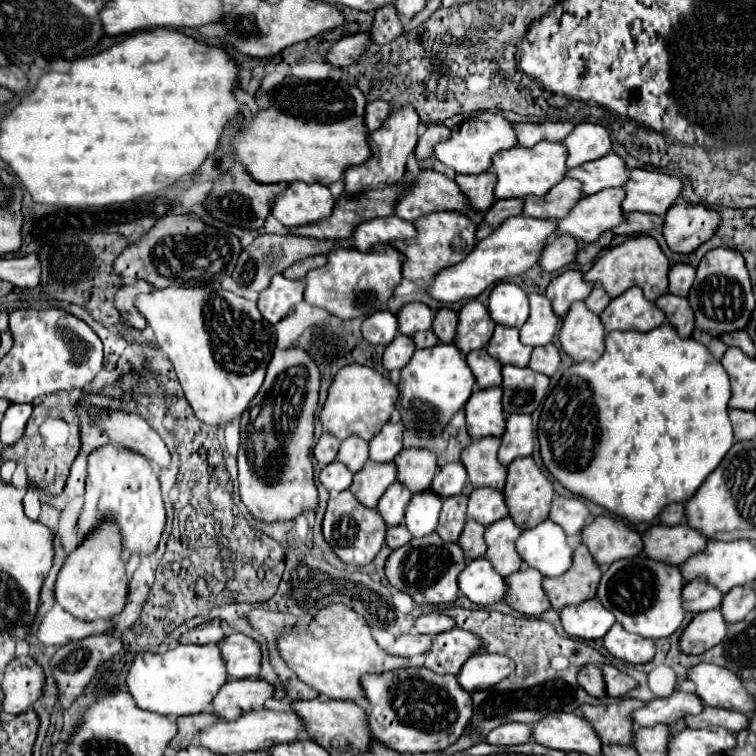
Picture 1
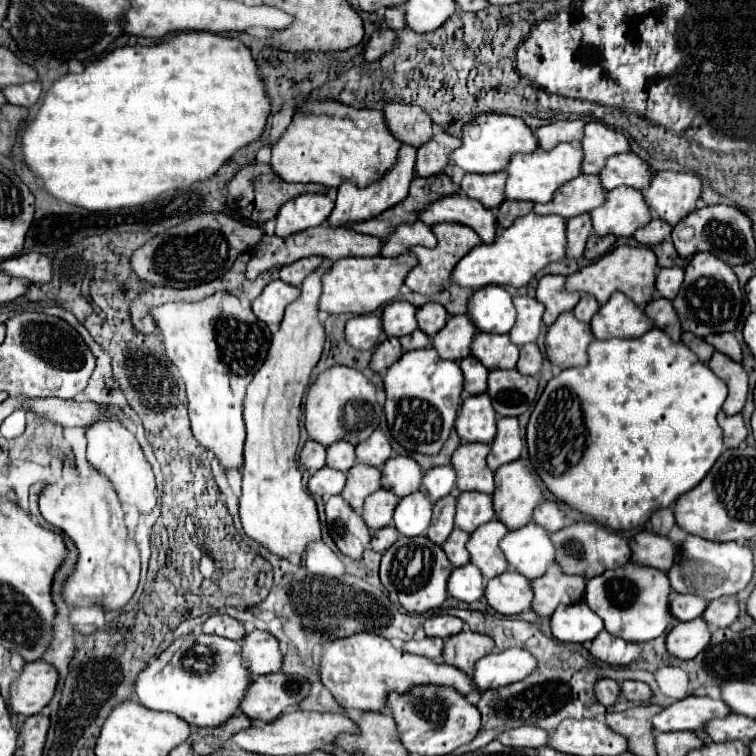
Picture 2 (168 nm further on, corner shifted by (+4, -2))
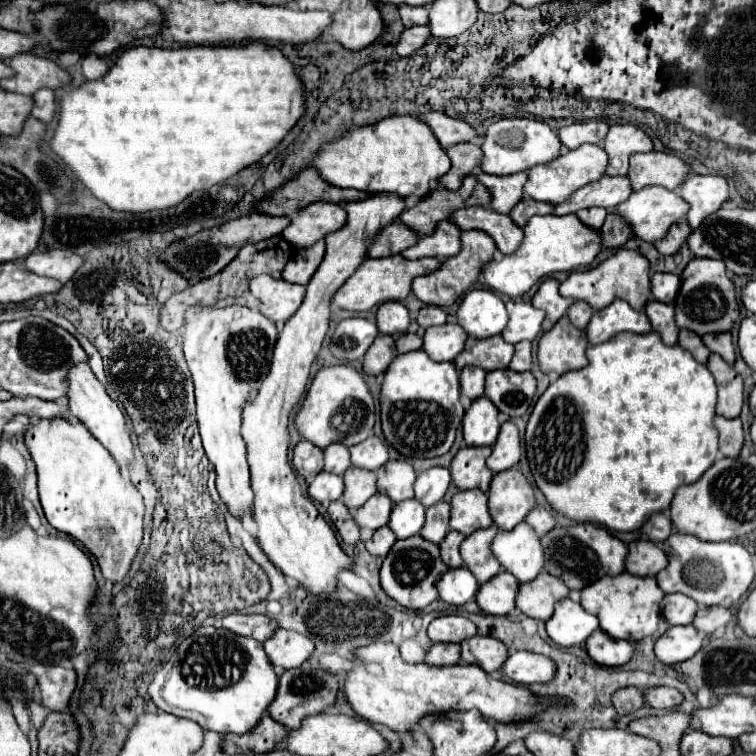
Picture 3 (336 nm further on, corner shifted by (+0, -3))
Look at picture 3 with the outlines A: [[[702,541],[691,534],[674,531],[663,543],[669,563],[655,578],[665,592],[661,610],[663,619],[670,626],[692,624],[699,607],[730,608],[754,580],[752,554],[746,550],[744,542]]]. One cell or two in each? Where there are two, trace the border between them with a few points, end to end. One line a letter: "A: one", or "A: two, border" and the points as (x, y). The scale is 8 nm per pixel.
A: two, border (665, 594), (673, 592), (684, 593), (691, 597), (699, 606)

